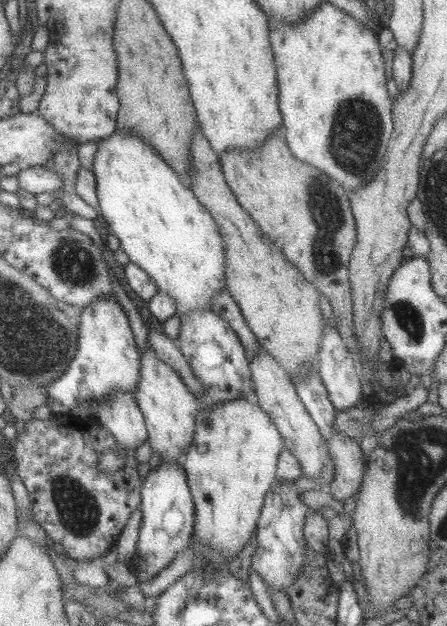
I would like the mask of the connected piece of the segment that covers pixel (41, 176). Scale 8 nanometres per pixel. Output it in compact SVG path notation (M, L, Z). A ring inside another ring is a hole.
M41 165L21 167L16 178L18 187L33 195L42 192L52 193L63 185L63 178L59 174L45 170Z

